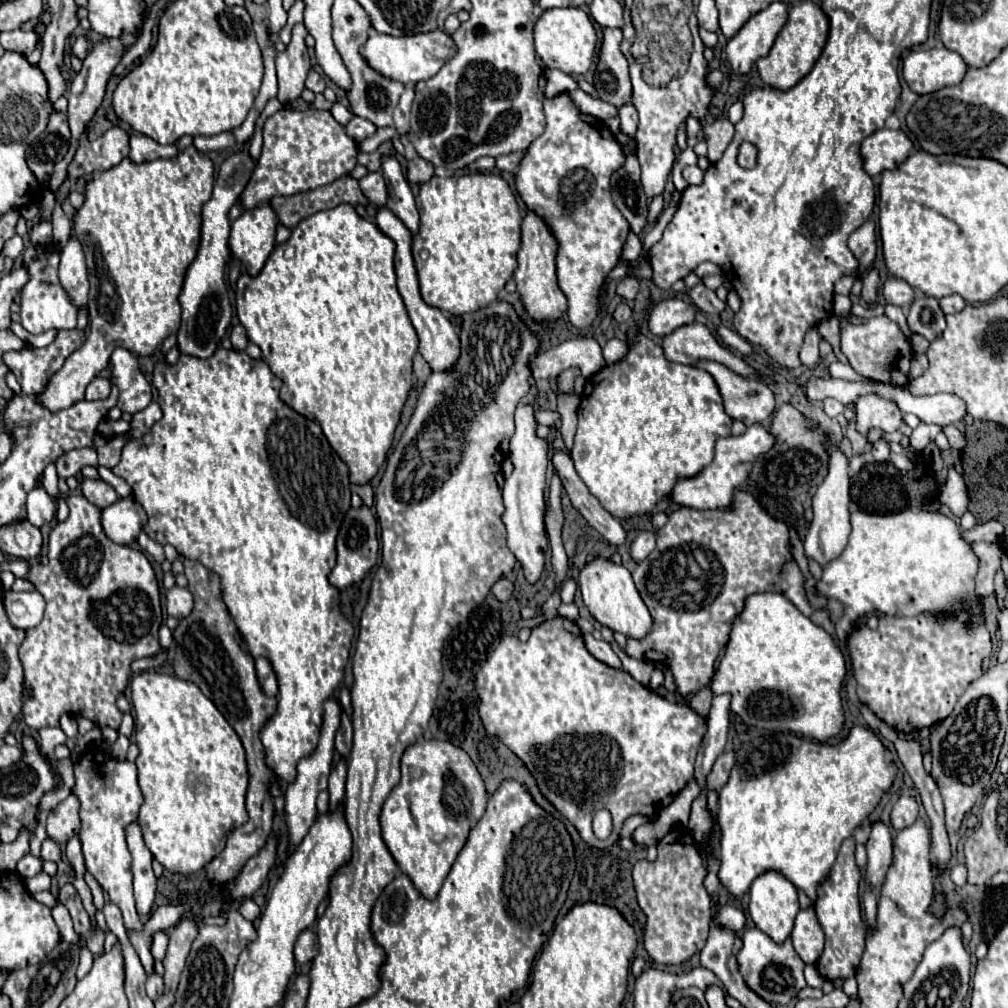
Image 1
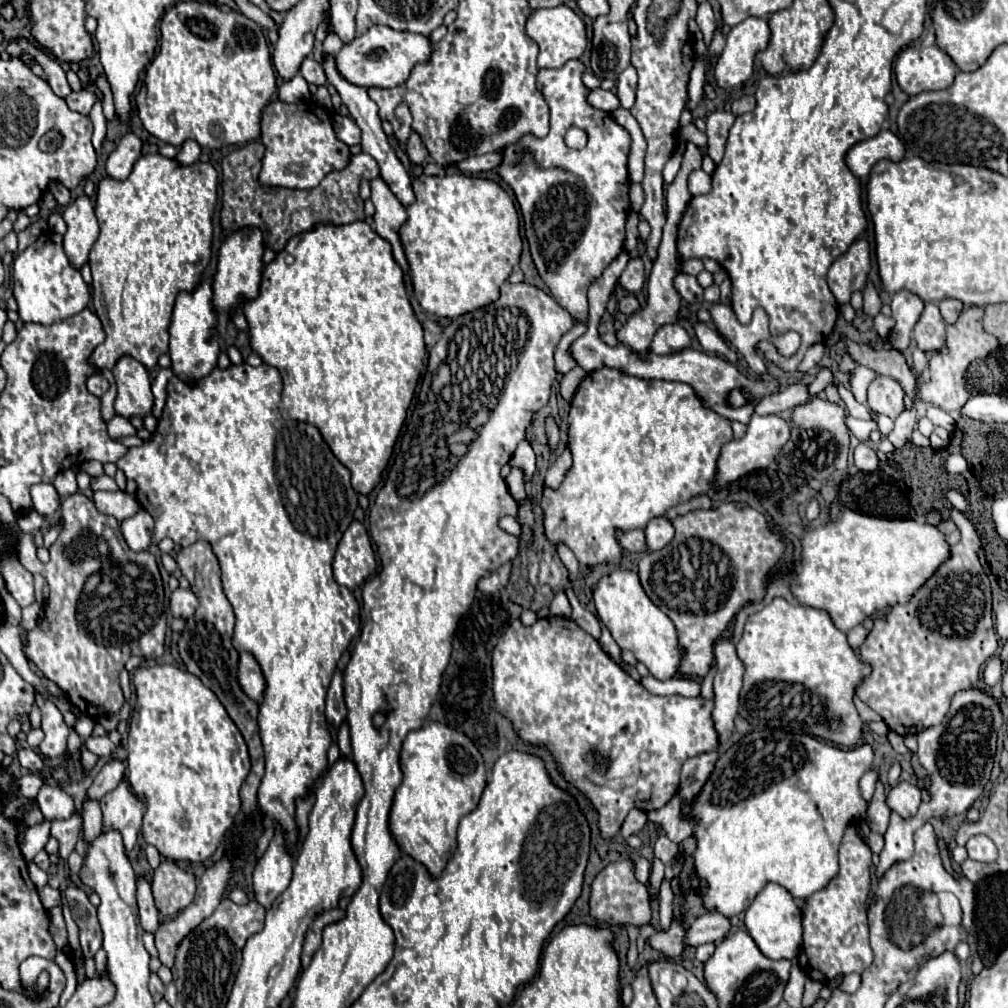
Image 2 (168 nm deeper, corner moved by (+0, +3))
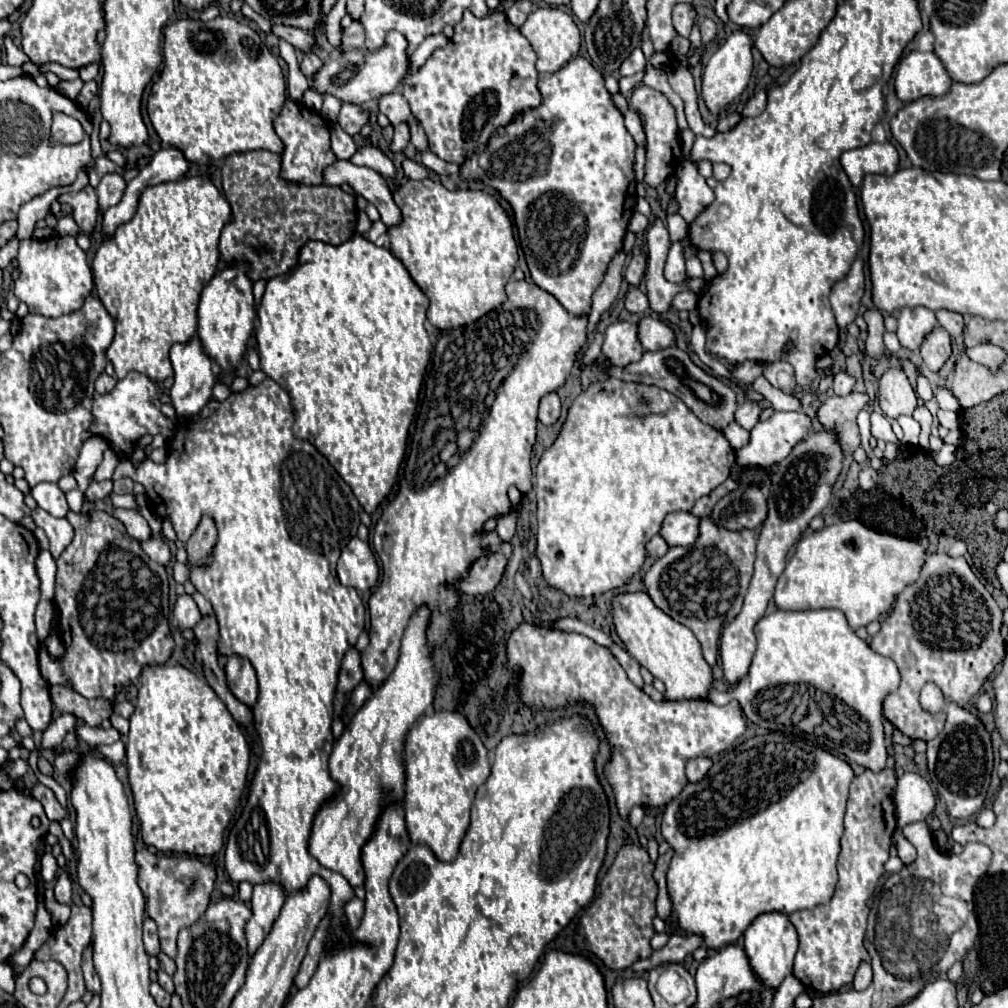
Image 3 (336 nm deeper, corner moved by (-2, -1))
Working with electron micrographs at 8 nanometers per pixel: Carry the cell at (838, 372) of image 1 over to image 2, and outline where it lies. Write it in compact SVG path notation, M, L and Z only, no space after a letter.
M856 366L852 372L850 372L850 384L852 384L852 392L856 396L858 402L862 402L862 405L867 405L867 389L868 384L876 378L876 372L866 368L866 366Z

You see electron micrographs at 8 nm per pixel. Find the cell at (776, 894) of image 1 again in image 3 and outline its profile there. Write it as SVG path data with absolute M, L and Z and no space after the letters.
M780 912L762 914L744 932L744 952L748 956L750 968L768 988L778 988L782 980L790 974L796 950L798 950L798 934L794 932L794 926L790 924L786 914Z

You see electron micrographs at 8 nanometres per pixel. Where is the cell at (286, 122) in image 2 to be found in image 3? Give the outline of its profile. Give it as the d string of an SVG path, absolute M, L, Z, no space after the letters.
M286 100L282 112L274 118L274 128L280 140L284 142L284 152L282 152L282 178L290 182L300 182L306 186L312 184L322 184L322 168L334 164L334 154L330 152L330 130L322 114L298 106L294 100Z

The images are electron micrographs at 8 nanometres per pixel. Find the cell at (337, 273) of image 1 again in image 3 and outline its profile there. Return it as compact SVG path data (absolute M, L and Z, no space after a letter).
M354 234L346 244L340 244L340 246L330 246L330 244L322 244L322 242L308 242L300 252L296 268L292 268L284 276L268 280L266 292L264 292L262 302L258 306L256 340L258 340L260 366L268 378L272 378L276 384L280 384L290 394L294 416L296 416L296 422L292 427L294 435L314 444L314 448L334 466L334 470L344 478L344 482L348 482L348 486L352 488L360 506L368 514L372 514L380 506L380 502L392 492L400 464L404 460L406 442L408 442L408 428L414 420L424 372L426 372L426 366L430 360L430 352L432 352L432 344L430 344L428 332L424 328L428 304L430 304L430 300L412 282L404 264L390 250L378 248L370 240L366 240L364 236Z

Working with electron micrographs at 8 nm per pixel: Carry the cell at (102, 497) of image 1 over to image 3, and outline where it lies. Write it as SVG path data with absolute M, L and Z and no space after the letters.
M116 508L112 514L118 516L118 520L122 520L122 524L124 524L126 530L128 530L128 534L130 534L132 538L136 538L138 542L144 542L144 540L152 538L152 530L150 530L148 522L146 522L136 510Z

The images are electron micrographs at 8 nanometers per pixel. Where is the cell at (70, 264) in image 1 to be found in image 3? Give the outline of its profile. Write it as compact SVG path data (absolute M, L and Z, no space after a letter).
M88 184L78 194L66 196L64 202L68 202L72 206L72 210L74 210L72 216L78 222L80 230L86 234L92 234L94 226L96 226L96 216L98 216L98 198L96 198L94 188Z

